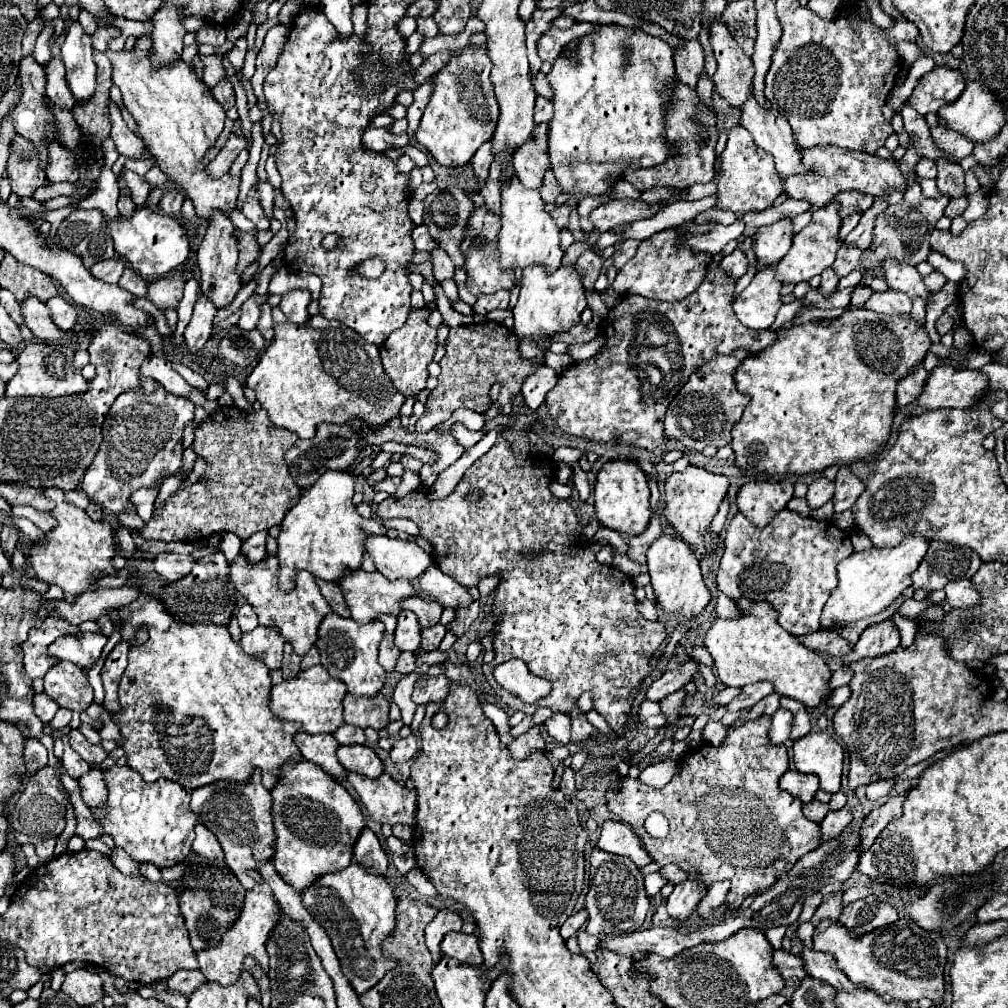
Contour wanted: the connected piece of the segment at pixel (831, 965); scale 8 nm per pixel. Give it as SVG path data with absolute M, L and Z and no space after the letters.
M801 943L801 959L803 959L805 971L811 977L829 983L837 991L853 991L853 987L859 987L847 979L847 975L837 967L835 959L829 953L811 949L805 943Z

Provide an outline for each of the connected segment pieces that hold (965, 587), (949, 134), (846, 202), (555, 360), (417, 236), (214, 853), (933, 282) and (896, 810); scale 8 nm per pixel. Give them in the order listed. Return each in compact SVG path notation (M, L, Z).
M957 579L953 583L947 583L945 593L947 593L949 605L955 607L955 609L959 609L959 607L977 607L977 603L981 603L981 595L969 579Z
M937 125L935 129L931 129L931 137L937 143L937 147L941 147L945 151L945 155L949 155L949 159L953 163L959 163L961 159L965 159L969 155L969 151L973 151L973 143L949 127Z
M843 191L843 193L835 195L835 201L839 201L839 205L841 205L841 209L839 209L841 217L845 217L849 213L863 213L873 205L871 195L857 193L857 191Z
M545 351L545 365L553 367L553 369L557 369L557 371L561 373L561 371L565 371L567 367L571 367L571 365L573 365L573 361L571 361L569 353L557 355L557 353L551 353L551 351Z
M417 225L417 227L413 229L411 237L413 237L413 241L415 241L415 249L431 251L431 249L435 249L435 247L437 247L437 245L435 245L435 241L431 239L431 235L429 235L429 231L427 231L427 227L425 227L425 225Z
M197 823L195 833L197 837L193 841L193 851L197 851L201 857L207 857L207 859L223 859L223 849L217 837L203 823Z
M933 271L931 275L927 275L923 278L924 284L931 289L932 292L939 291L945 283L947 283L947 279L945 279L945 275L941 275L939 271Z
M903 793L891 797L887 803L883 803L881 807L873 809L861 825L861 851L867 851L873 841L877 839L877 835L881 833L881 829L889 823L889 819L893 819L895 815L901 815L901 801L903 801Z

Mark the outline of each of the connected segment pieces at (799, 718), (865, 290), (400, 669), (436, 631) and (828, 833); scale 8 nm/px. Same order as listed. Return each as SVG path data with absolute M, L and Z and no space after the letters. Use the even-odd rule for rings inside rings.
M781 699L781 707L789 709L795 715L795 725L790 734L790 740L794 741L799 739L801 735L807 735L811 725L809 725L809 713L807 707L803 703L797 703L795 699Z
M855 285L851 293L851 305L863 305L871 297L871 289L865 285Z
M401 653L399 655L399 661L397 661L397 667L395 667L395 671L397 673L401 673L401 675L407 675L407 673L411 673L413 671L413 667L415 667L415 655L413 653Z
M437 623L437 625L433 625L433 627L423 627L423 629L421 629L421 637L423 637L421 647L423 647L425 651L435 651L437 645L443 641L445 633L447 633L447 629L445 629L441 623Z
M845 809L841 811L829 811L827 817L821 821L821 843L825 839L837 837L837 833L841 833L851 821L851 815L847 815Z

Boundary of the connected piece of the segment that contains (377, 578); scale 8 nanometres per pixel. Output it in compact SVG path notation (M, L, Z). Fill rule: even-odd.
M357 569L357 571L349 571L349 575L343 575L341 577L341 583L337 583L343 597L345 597L345 603L349 607L349 613L351 617L357 621L357 623L367 623L371 619L375 619L379 613L391 613L391 615L399 615L401 607L399 607L399 601L403 597L409 597L409 595L417 595L415 587L411 585L411 581L407 579L397 579L397 581L389 581L385 579L379 571L373 571L373 573L367 573L363 569Z

